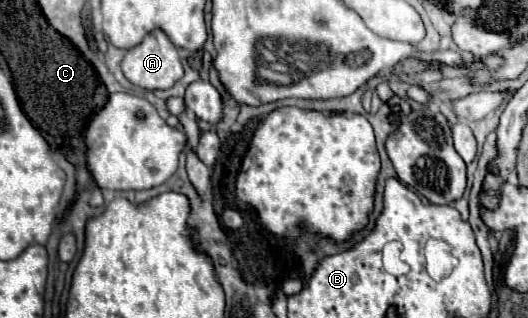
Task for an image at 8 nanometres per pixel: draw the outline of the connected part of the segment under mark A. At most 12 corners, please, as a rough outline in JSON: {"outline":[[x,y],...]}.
{"outline":[[159,28],[125,52],[123,74],[145,90],[183,78],[177,46]]}

